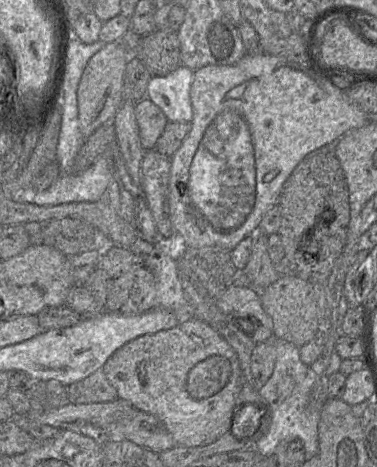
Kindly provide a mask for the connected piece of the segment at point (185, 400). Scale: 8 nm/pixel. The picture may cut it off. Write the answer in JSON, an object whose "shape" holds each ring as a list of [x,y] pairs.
{"shape":[[[197,318],[180,319],[174,328],[131,340],[111,355],[102,370],[116,388],[118,399],[156,416],[172,435],[176,446],[206,445],[230,431],[236,399],[243,387],[243,372],[235,350],[215,329]]]}

